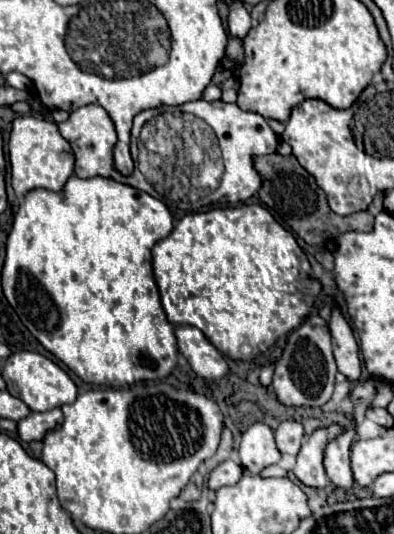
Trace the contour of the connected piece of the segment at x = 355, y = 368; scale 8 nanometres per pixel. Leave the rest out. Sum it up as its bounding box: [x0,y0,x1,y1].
[329,309,361,381]

